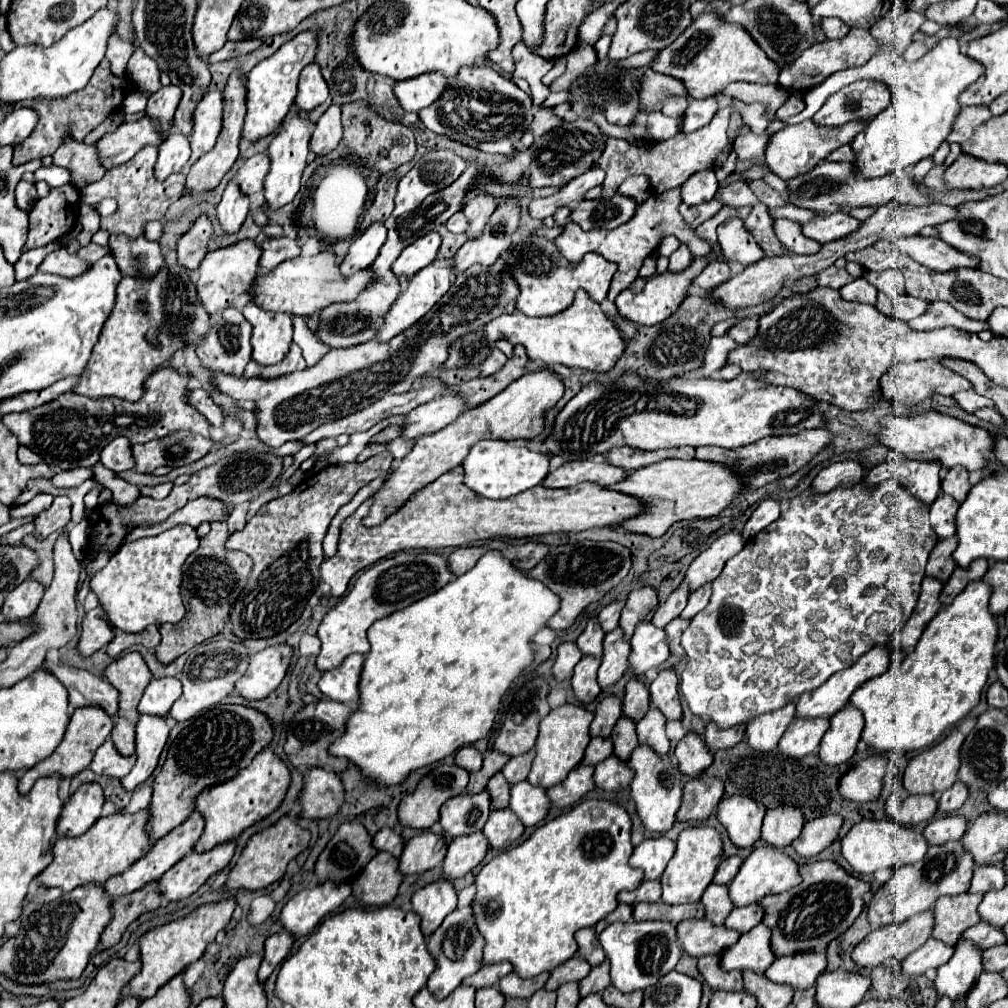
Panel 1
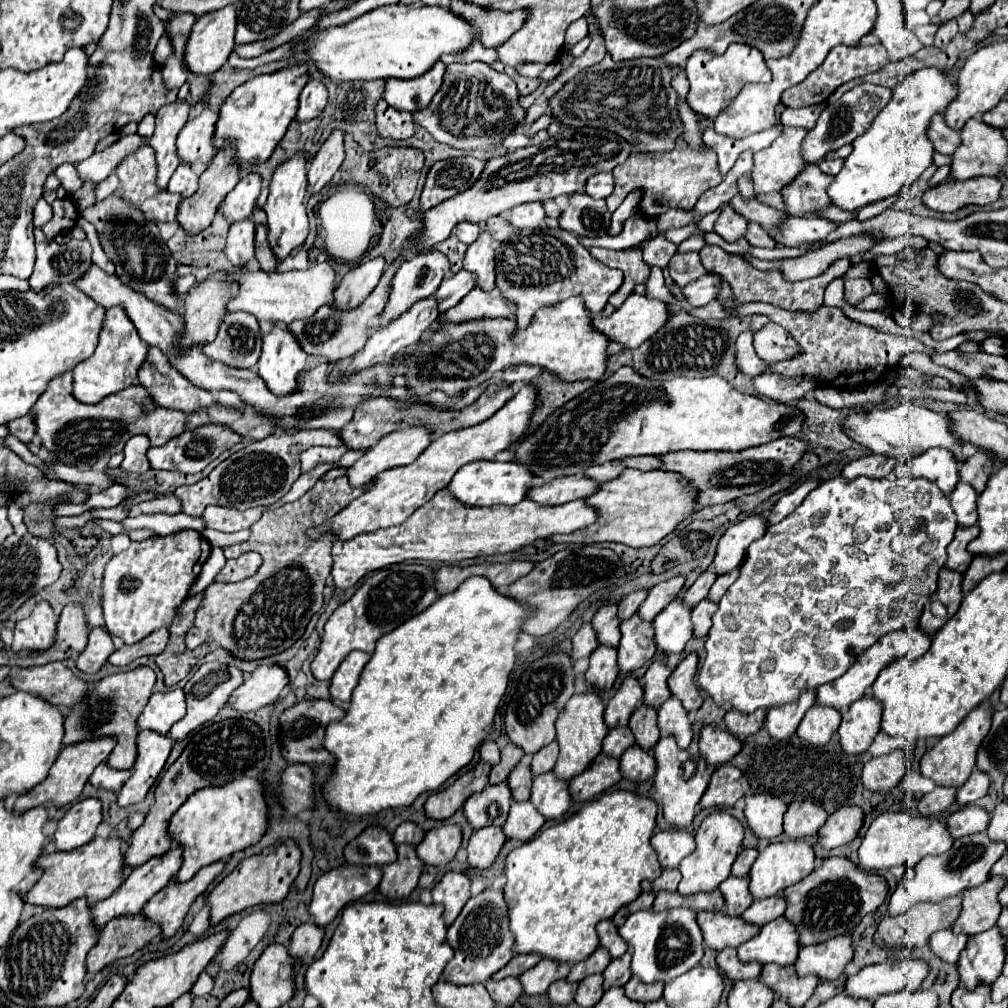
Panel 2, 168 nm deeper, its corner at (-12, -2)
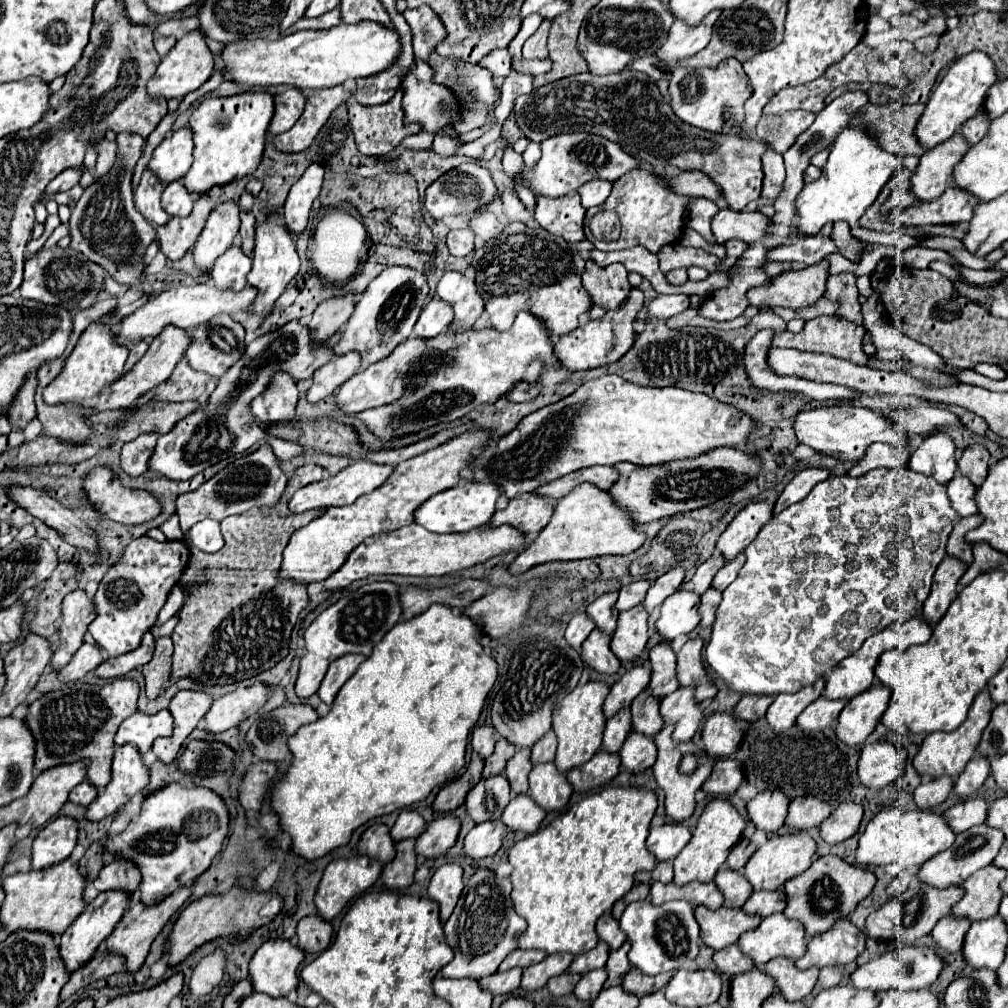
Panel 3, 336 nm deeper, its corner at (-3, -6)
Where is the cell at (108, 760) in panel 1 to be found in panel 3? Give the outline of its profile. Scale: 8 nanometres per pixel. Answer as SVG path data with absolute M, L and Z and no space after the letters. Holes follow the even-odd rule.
M82 781L82 783L78 783L78 785L70 791L68 801L74 803L74 805L86 807L86 805L90 805L90 801L94 801L96 795L98 795L98 791L96 791L88 781Z

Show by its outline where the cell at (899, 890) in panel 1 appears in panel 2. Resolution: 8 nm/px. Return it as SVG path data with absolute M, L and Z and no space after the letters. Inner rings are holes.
M977 833L977 835L953 841L953 847L947 853L925 857L915 865L915 877L907 881L909 903L911 905L937 903L947 897L955 897L963 893L965 889L983 885L987 881L987 873L991 871L991 865L995 865L995 861L1005 853L1005 849L1007 847L1003 847L1003 843L991 841L987 833Z

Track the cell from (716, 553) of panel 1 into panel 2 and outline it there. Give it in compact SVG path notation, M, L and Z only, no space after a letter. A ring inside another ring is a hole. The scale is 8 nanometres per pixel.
M759 515L747 517L739 523L731 525L719 539L717 555L713 559L713 571L717 575L725 575L727 571L737 569L743 563L749 545L753 541L761 539L765 535L765 531L767 531L767 523Z

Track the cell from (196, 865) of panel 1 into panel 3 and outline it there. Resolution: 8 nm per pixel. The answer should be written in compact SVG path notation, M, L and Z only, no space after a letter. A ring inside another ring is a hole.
M182 887L178 891L174 891L170 897L166 897L162 903L158 905L142 905L140 901L132 901L128 911L124 913L122 921L116 925L116 929L106 937L104 941L104 949L108 953L118 953L126 959L126 973L136 973L140 969L140 965L144 963L146 955L148 955L148 949L150 949L150 943L156 939L156 935L162 931L162 927L168 923L168 919L184 905L184 901L190 897L192 889L190 887Z

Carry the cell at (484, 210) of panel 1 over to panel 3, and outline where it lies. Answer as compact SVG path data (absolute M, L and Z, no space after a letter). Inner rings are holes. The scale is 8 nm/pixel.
M448 271L442 277L442 281L438 283L436 295L442 301L446 301L454 311L454 319L452 319L448 331L460 333L460 331L472 329L472 325L476 323L476 319L484 311L482 297L478 297L478 289L474 285L474 279L462 275L462 273Z

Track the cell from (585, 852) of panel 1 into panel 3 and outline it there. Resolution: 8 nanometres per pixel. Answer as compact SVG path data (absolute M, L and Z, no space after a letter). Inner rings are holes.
M604 787L596 793L584 795L570 809L550 821L548 827L526 835L510 849L512 871L512 897L518 915L528 921L526 933L518 937L522 949L542 949L546 953L572 953L580 955L598 945L596 921L612 905L622 899L634 885L636 871L654 869L656 857L646 849L650 821L656 813L656 793L638 787Z

